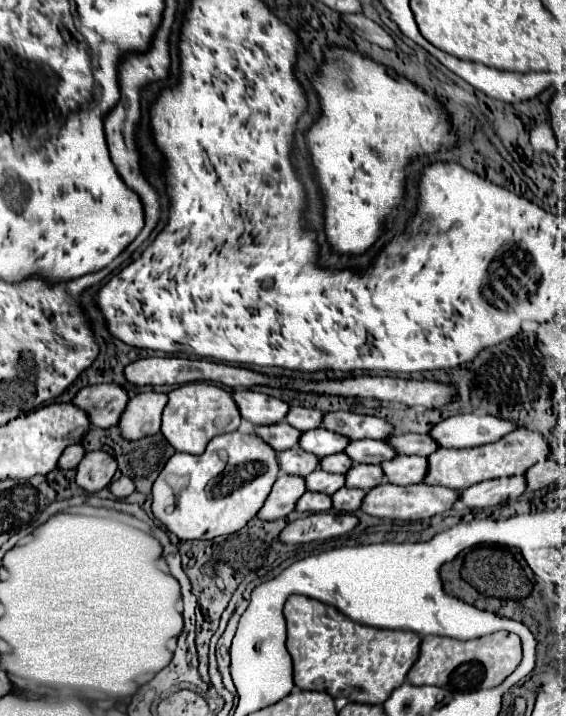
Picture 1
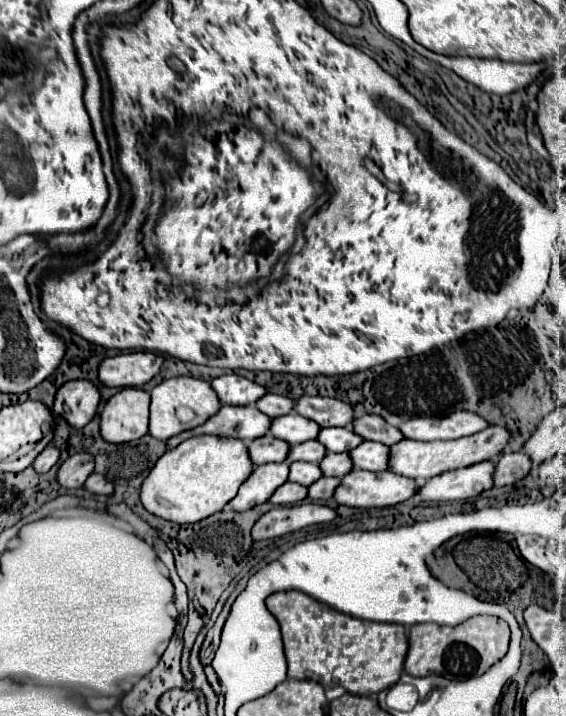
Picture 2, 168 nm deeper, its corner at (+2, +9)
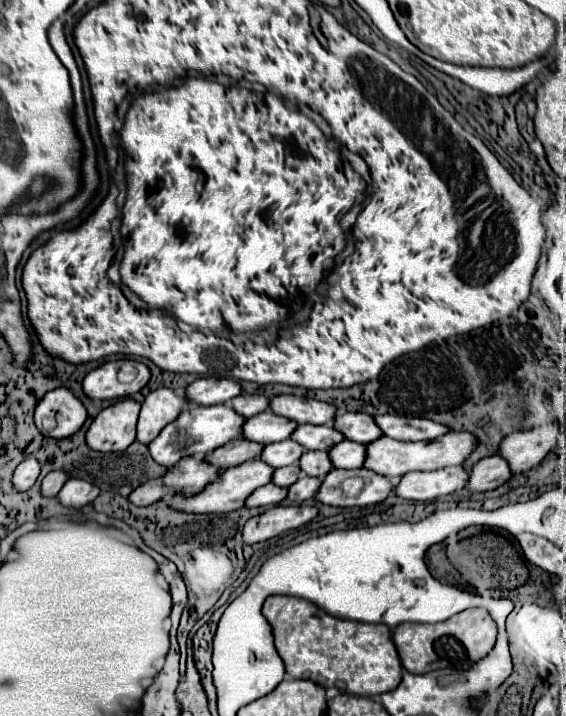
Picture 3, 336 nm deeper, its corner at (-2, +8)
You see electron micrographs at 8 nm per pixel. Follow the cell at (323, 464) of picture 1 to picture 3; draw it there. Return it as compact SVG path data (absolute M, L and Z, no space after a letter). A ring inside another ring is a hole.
M285 439L279 443L269 443L263 447L261 455L257 457L259 461L265 461L271 467L285 467L285 465L293 465L295 461L299 461L299 453L303 453L305 449L295 445L295 441Z

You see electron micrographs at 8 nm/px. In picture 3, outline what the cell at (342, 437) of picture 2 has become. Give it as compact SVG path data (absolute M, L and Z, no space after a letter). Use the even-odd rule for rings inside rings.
M297 425L297 429L291 433L291 441L305 449L327 451L331 445L343 441L343 435L335 431L333 425Z

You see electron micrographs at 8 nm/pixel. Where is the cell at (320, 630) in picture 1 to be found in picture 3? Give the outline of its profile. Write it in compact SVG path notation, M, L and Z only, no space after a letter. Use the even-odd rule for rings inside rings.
M271 595L263 603L263 617L273 629L275 649L293 679L311 679L321 687L337 687L353 695L381 695L401 681L401 661L387 625L337 619L317 605L285 595Z

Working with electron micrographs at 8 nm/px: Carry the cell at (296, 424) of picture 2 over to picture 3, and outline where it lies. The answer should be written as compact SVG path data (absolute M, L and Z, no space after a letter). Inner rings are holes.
M263 411L245 419L241 427L241 437L261 445L269 445L287 439L291 429L295 429L295 421L287 421L285 417L275 417L275 413Z

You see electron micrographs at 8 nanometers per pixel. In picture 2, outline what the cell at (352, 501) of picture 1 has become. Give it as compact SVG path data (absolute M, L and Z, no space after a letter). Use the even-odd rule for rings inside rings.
M321 478L309 486L309 500L329 500L333 498L337 486L341 484L339 478Z

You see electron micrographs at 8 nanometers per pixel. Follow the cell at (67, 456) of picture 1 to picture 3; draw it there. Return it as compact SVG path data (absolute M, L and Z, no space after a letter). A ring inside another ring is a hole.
M25 459L23 463L19 463L13 471L13 477L11 477L11 483L13 483L13 489L23 493L27 491L35 481L37 481L37 475L39 475L39 461L35 459Z

